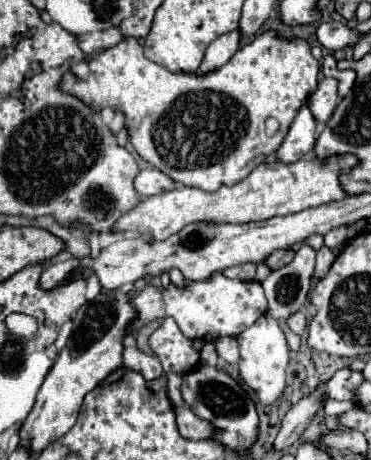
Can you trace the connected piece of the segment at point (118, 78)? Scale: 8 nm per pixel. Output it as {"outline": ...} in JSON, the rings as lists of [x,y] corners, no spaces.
{"outline":[[[265,32],[251,44],[237,50],[225,66],[205,76],[183,72],[171,74],[167,68],[147,60],[135,38],[123,38],[117,46],[97,54],[89,62],[89,70],[91,72],[85,80],[65,74],[61,88],[81,98],[93,110],[101,110],[105,106],[123,110],[131,144],[141,158],[169,174],[179,184],[213,192],[219,186],[231,186],[247,178],[251,170],[255,170],[281,146],[299,108],[317,88],[321,64],[313,58],[311,46],[305,40],[293,38],[291,42],[285,42],[275,32]]]}

